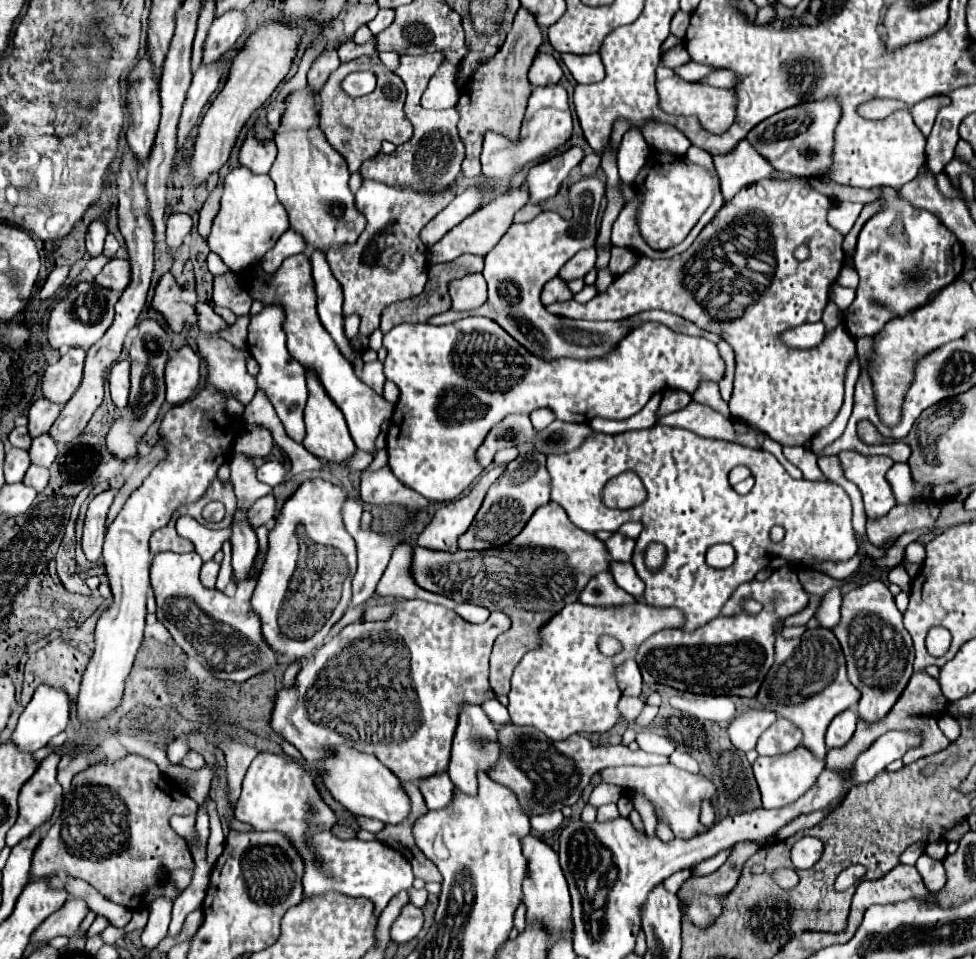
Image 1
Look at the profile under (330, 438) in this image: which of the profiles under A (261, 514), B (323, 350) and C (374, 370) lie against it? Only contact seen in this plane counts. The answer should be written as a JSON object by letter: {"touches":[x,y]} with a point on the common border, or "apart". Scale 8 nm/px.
{"A":"apart","B":{"touches":[335,405]},"C":"apart"}

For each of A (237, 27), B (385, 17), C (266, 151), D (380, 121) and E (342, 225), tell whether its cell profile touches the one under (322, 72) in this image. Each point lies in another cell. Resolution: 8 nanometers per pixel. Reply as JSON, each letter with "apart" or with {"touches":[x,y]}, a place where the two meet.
{"A":"apart","B":"apart","C":"apart","D":{"touches":[328,79]},"E":{"touches":[311,91]}}

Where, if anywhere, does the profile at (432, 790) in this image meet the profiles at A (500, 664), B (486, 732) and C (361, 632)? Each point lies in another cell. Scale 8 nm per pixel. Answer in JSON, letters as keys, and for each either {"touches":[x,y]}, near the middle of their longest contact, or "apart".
{"A":"apart","B":{"touches":[450,780]},"C":{"touches":[432,776]}}

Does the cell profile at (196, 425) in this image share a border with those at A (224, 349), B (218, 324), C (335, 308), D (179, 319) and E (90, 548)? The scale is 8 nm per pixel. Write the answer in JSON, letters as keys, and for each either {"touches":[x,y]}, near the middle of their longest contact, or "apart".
{"A":{"touches":[221,393]},"B":"apart","C":"apart","D":"apart","E":{"touches":[101,545]}}

